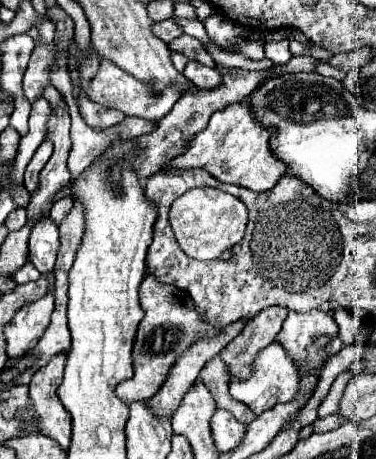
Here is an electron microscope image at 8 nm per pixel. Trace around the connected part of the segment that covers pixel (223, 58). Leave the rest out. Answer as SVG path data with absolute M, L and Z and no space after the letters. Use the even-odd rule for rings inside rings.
M212 42L206 44L206 48L210 50L210 56L214 58L216 64L224 66L224 68L242 68L242 70L266 70L274 66L272 60L264 58L264 60L250 60L242 54L230 54L230 52L224 52L222 48L214 46Z

